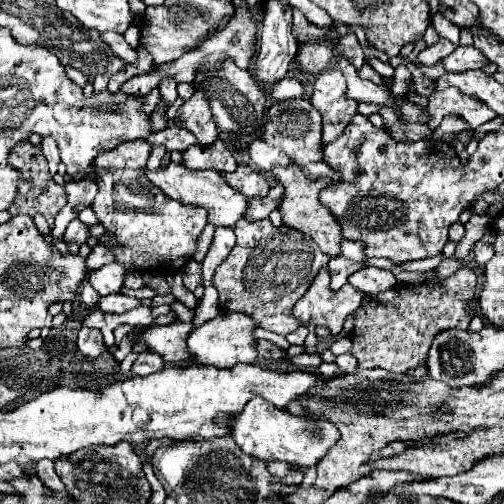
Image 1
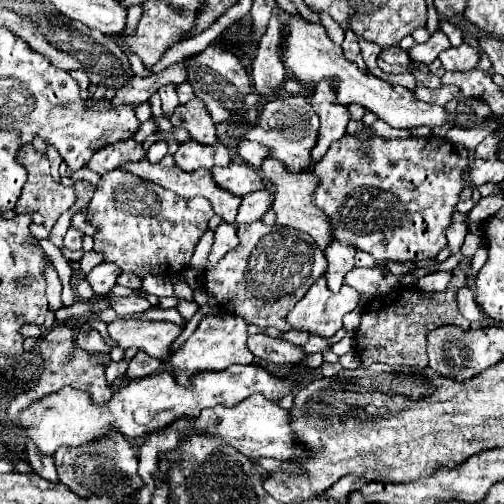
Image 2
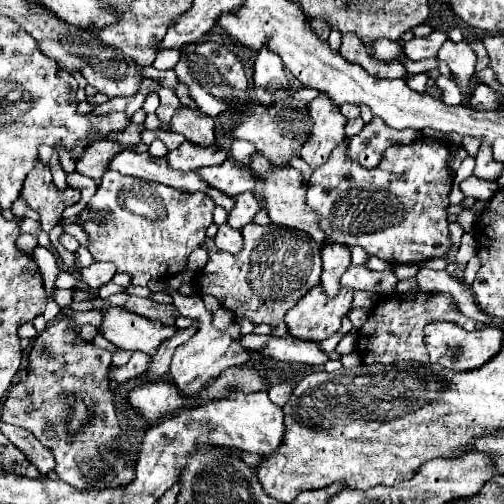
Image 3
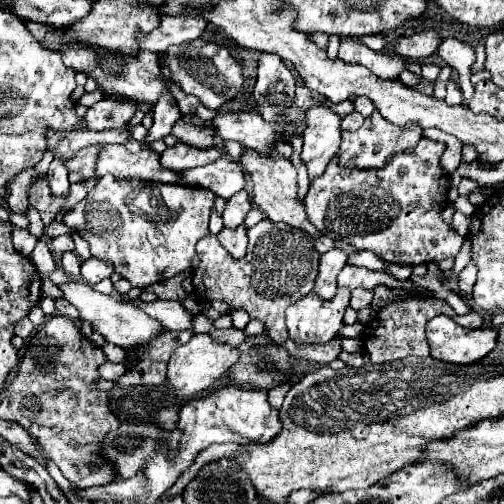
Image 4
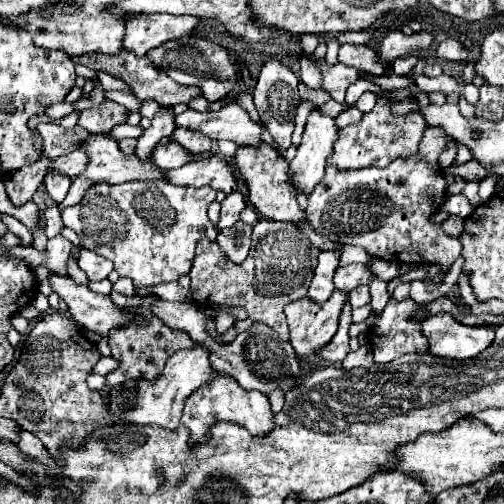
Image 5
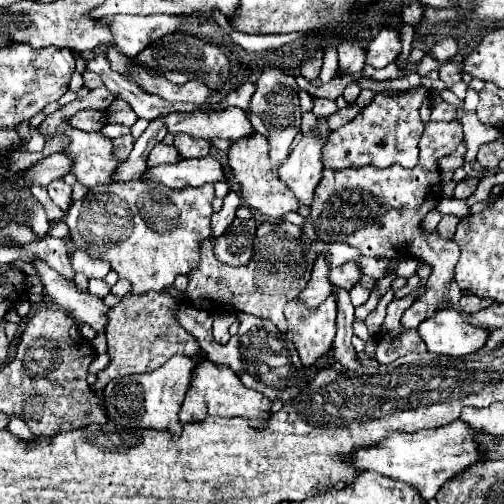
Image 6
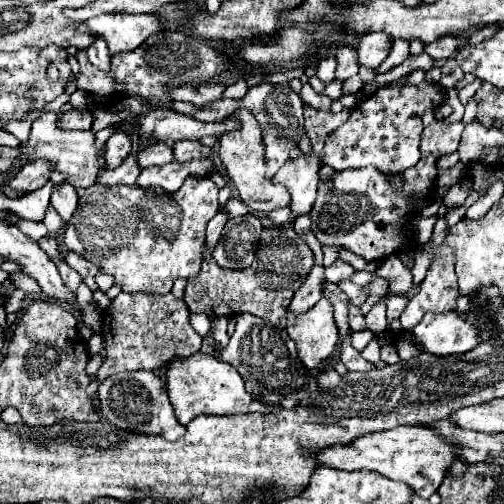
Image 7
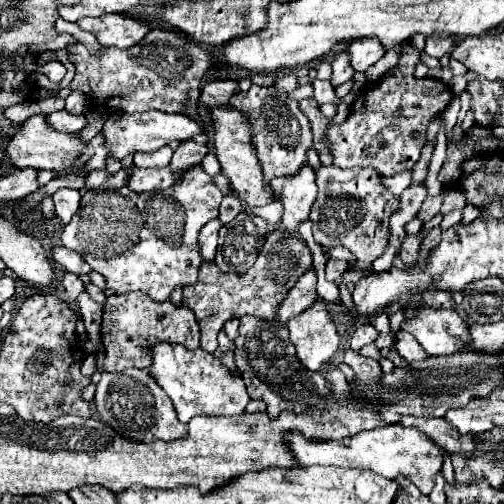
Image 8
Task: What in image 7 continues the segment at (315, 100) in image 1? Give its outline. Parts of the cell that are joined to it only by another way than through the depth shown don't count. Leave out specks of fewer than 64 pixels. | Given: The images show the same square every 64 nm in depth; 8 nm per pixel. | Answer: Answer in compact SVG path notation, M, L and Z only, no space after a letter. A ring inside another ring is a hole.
M294 148L290 152L290 160L274 176L276 182L282 182L288 188L292 196L290 210L296 216L308 214L316 200L320 166L322 162L314 152L302 152L300 148Z

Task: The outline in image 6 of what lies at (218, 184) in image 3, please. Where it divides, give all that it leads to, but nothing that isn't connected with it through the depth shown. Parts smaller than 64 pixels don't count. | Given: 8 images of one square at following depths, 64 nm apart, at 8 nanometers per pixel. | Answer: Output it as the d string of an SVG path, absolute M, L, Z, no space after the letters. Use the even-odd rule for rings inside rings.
M194 158L194 160L182 160L180 164L170 166L154 166L148 168L148 172L142 176L142 180L156 180L168 188L184 188L184 186L202 186L202 184L216 184L226 182L222 164L212 158Z

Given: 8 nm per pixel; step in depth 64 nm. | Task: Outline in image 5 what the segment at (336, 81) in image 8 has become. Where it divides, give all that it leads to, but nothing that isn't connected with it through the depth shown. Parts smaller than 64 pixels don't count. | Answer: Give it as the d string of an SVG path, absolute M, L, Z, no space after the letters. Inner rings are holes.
M342 44L340 52L338 52L338 60L352 68L364 68L366 72L370 72L374 76L384 76L386 70L392 68L392 64L384 62L372 46Z

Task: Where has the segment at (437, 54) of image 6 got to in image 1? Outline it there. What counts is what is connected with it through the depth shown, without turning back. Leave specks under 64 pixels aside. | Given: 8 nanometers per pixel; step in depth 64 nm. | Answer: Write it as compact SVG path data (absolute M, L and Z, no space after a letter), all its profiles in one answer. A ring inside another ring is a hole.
M458 46L452 56L446 56L442 60L446 72L466 72L466 70L480 70L488 66L488 58L476 50L474 46Z

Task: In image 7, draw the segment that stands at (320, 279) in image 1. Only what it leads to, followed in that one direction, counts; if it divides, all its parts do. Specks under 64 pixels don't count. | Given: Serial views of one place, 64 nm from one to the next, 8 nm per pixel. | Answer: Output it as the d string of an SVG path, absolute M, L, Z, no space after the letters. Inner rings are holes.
M322 298L304 314L288 312L288 336L296 342L302 364L312 370L326 360L338 344L338 328L334 322L334 308L328 298Z

